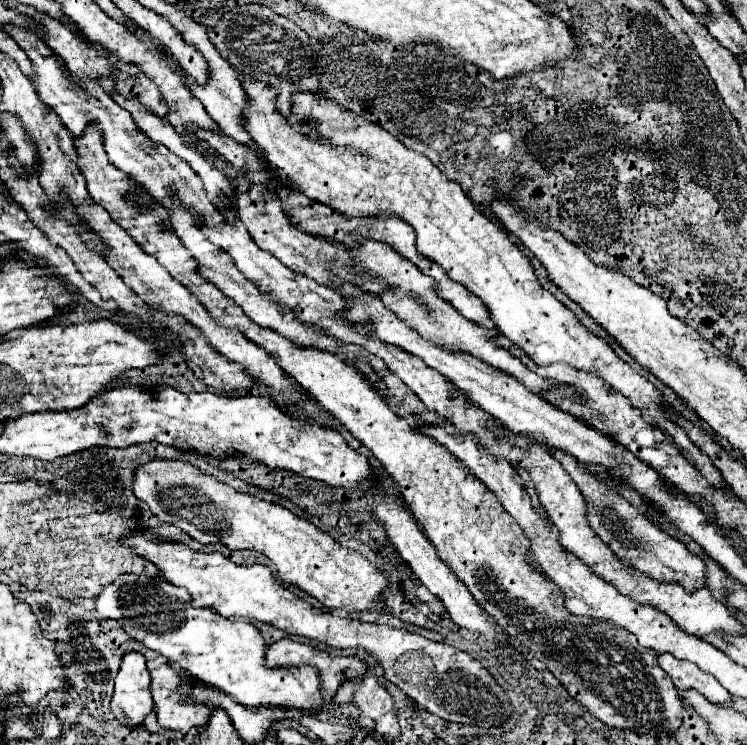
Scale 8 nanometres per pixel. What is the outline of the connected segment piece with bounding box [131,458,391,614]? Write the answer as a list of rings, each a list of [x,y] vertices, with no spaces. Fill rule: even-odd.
[[[153,458],[135,470],[133,494],[147,502],[151,512],[167,524],[187,532],[201,544],[225,544],[229,550],[255,550],[265,554],[279,570],[279,578],[317,598],[329,610],[381,612],[391,580],[361,552],[339,546],[327,532],[319,530],[291,510],[243,494],[215,476],[187,464]]]

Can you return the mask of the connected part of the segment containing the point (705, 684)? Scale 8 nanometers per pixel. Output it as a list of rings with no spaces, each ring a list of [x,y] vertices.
[[[663,654],[663,656],[659,656],[659,666],[671,676],[675,688],[681,692],[687,688],[697,690],[699,694],[703,694],[713,704],[725,704],[731,698],[731,694],[711,674],[701,672],[691,662],[677,660],[671,654]]]

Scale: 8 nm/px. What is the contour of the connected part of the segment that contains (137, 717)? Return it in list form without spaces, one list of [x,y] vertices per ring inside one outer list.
[[[127,652],[115,678],[115,694],[111,700],[111,712],[115,712],[115,718],[125,726],[143,724],[145,716],[155,708],[149,686],[151,676],[145,656],[139,652]]]

